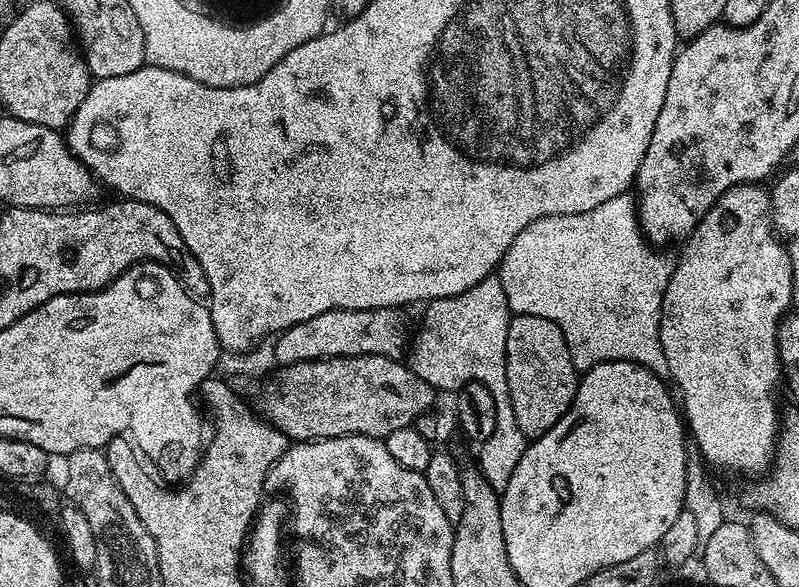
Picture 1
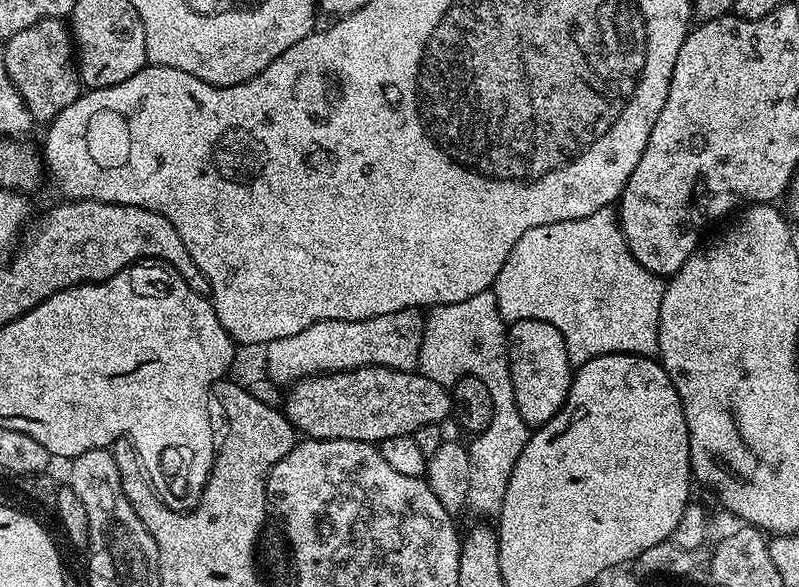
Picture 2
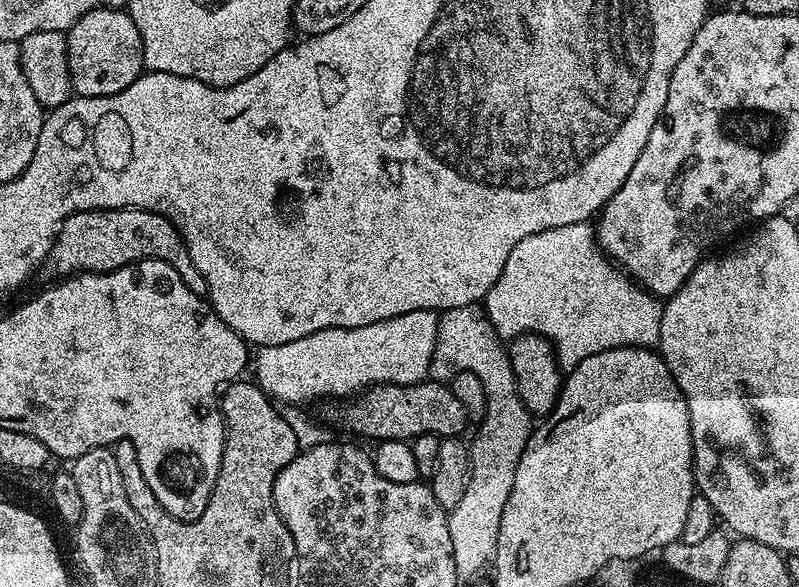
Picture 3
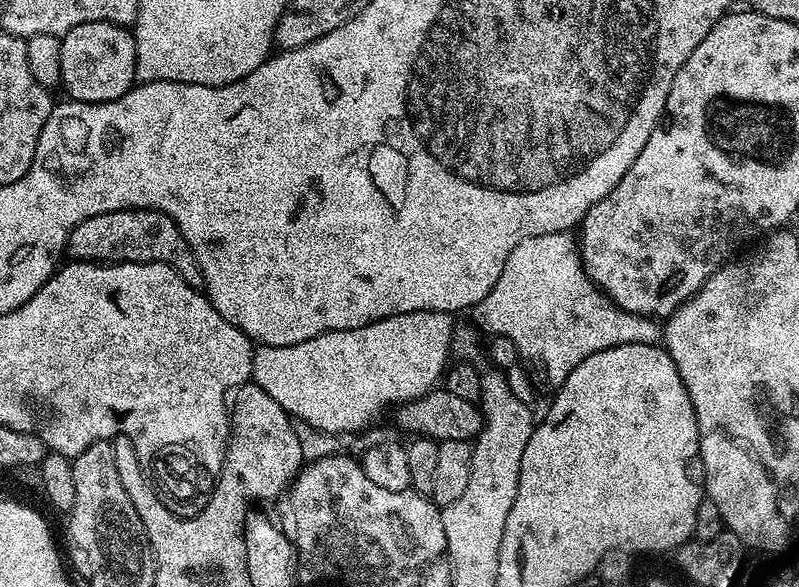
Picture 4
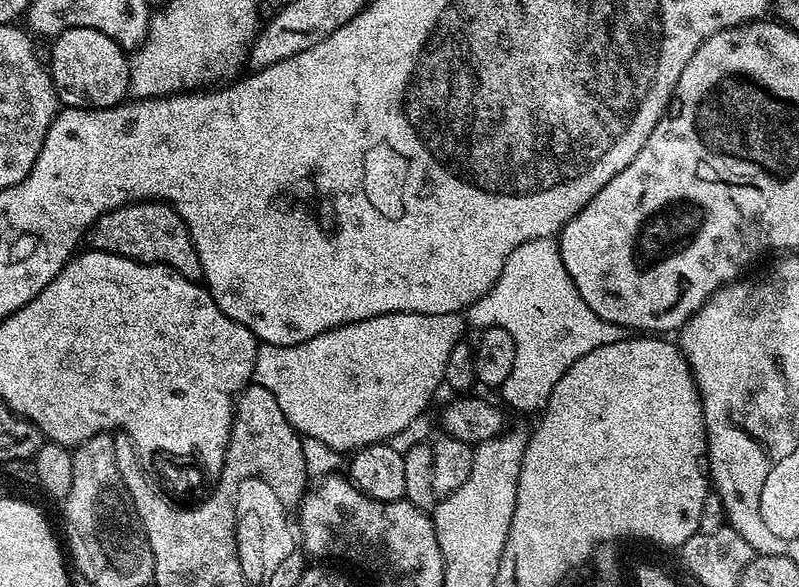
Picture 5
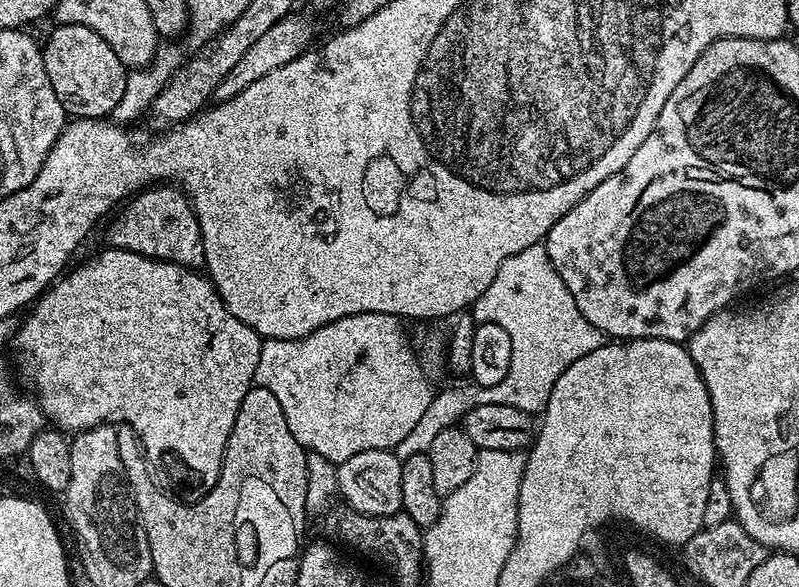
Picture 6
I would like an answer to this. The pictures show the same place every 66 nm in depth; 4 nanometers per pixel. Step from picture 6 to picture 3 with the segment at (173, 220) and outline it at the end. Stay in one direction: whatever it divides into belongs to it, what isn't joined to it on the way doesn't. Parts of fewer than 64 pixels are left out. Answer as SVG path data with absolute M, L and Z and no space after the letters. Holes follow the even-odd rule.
M97 208L94 212L75 212L73 216L66 217L58 230L56 239L52 241L52 253L48 255L46 264L57 272L57 277L67 278L81 272L113 272L141 260L161 260L174 266L182 282L186 282L186 286L190 286L194 294L207 297L206 278L198 274L198 266L194 266L188 247L184 245L184 240L180 237L180 231L164 216L141 208Z

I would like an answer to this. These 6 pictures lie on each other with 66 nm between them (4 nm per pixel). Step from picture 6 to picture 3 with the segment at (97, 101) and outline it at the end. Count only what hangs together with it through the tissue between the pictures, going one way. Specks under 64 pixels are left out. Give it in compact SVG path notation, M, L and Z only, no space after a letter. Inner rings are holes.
M96 8L67 32L67 56L73 91L84 97L120 93L144 72L144 47L137 24L122 8Z

